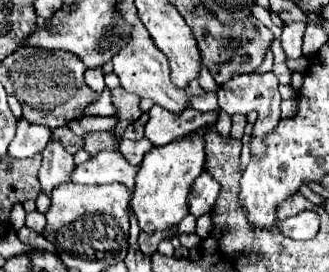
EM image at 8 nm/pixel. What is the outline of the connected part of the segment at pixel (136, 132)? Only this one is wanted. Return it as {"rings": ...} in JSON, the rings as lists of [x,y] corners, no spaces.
{"rings":[[[142,113],[140,119],[136,119],[134,123],[130,123],[130,127],[126,127],[124,131],[124,139],[142,139],[144,137],[144,125],[148,121],[148,113]]]}

